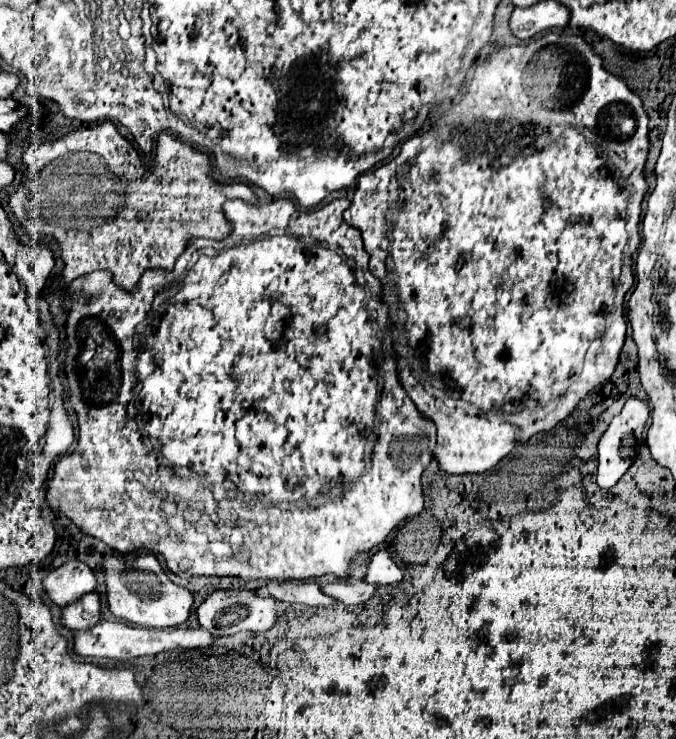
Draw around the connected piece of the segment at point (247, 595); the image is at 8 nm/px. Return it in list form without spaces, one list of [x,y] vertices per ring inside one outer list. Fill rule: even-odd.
[[[217,590],[213,592],[197,610],[197,622],[201,628],[211,632],[211,636],[231,636],[237,632],[265,632],[277,620],[277,600],[273,598],[259,598],[253,590]]]

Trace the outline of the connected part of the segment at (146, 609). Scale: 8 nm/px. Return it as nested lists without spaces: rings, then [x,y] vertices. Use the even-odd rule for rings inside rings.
[[[139,554],[129,560],[125,556],[107,556],[101,568],[105,572],[107,604],[113,616],[143,628],[173,628],[187,622],[193,594],[169,580],[155,554]],[[145,572],[153,572],[157,578],[145,578]]]

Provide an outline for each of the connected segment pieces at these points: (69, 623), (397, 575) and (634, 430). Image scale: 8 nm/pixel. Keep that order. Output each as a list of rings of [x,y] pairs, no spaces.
[[[89,592],[61,610],[61,624],[69,630],[87,630],[101,620],[99,596]]]
[[[377,550],[373,556],[369,556],[363,582],[385,586],[385,584],[395,584],[401,578],[403,578],[403,570],[391,560],[391,556],[385,550]]]
[[[629,398],[625,402],[623,410],[611,420],[607,432],[599,440],[599,470],[597,470],[599,488],[607,490],[607,488],[615,486],[621,480],[621,476],[629,470],[629,466],[633,464],[633,460],[637,456],[639,438],[643,434],[647,418],[649,418],[649,404],[645,400],[639,400],[639,398]]]

